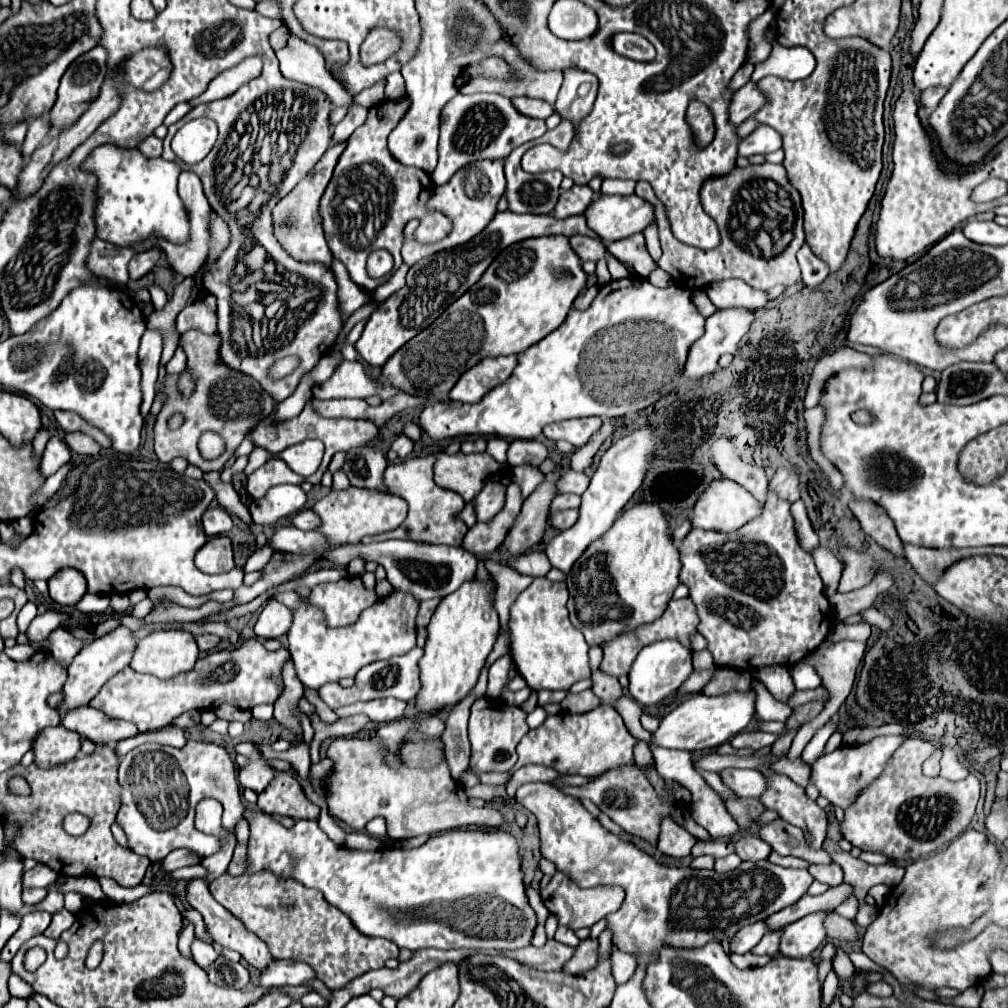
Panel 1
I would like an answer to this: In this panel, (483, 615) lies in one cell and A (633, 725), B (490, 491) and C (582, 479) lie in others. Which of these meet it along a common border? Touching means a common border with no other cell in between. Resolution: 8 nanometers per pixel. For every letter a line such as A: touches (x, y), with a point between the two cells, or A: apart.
A: apart
B: apart
C: apart

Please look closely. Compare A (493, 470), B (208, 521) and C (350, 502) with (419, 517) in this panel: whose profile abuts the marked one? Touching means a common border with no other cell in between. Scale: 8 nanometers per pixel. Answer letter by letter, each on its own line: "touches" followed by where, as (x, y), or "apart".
A: touches (442, 486)
B: apart
C: touches (399, 525)

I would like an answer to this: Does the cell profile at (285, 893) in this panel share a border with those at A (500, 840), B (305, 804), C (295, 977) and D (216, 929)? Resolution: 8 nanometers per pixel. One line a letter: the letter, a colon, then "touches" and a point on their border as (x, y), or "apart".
A: touches (329, 902)
B: apart
C: touches (298, 961)
D: touches (241, 921)

